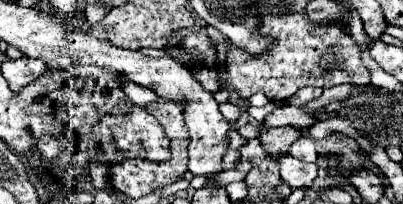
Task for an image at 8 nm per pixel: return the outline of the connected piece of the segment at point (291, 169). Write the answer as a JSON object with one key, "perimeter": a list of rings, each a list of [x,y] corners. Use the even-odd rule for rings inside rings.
{"perimeter":[[[283,156],[279,158],[279,168],[281,168],[281,178],[293,188],[311,188],[315,178],[317,178],[317,166],[315,164],[305,164],[293,156]]]}

